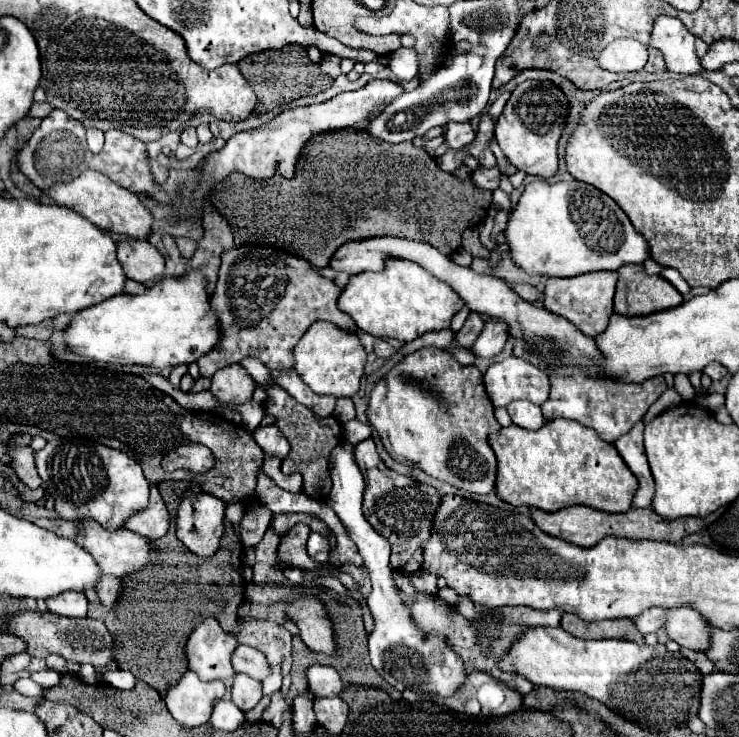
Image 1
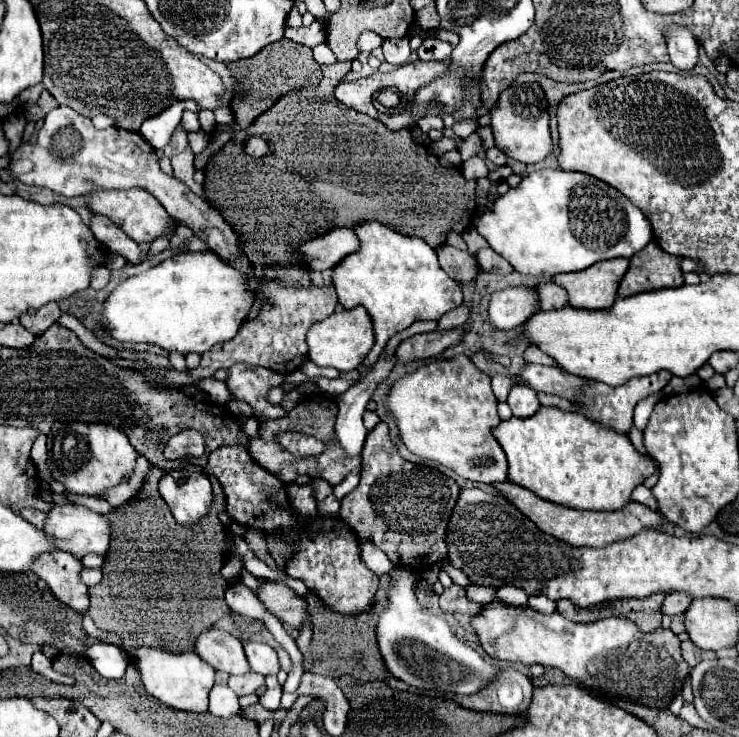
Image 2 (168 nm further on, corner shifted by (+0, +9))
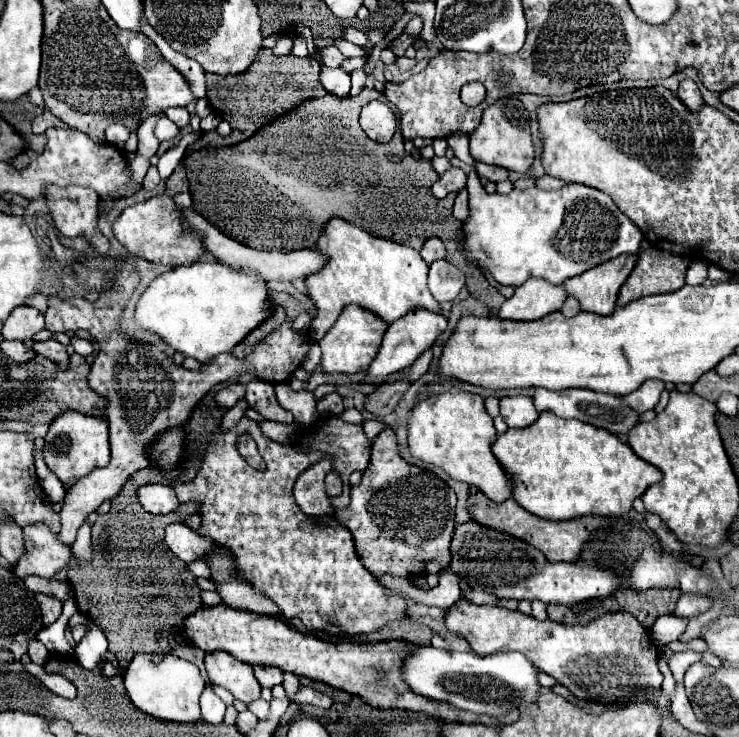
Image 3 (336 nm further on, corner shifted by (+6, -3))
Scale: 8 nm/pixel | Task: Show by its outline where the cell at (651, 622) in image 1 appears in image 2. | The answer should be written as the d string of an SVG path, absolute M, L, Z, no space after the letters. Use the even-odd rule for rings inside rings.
M673 592L673 594L669 594L669 596L665 598L661 610L663 610L663 614L667 614L667 616L685 614L687 608L691 606L691 602L693 602L691 596L687 596L687 594L683 594L683 592Z

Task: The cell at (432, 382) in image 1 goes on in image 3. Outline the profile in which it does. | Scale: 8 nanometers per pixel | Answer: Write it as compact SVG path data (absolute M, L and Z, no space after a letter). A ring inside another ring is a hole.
M451 386L447 392L427 396L409 412L407 432L409 454L413 458L443 468L453 480L479 488L493 502L505 502L511 498L509 476L499 468L499 462L491 452L491 444L497 440L493 418L487 414L479 394Z

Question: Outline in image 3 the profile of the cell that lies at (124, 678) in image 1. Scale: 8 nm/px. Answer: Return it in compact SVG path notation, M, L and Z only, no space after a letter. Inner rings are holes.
M87 618L85 626L87 626L87 634L75 646L75 660L85 670L101 670L101 666L105 662L105 656L107 656L105 634L101 632L101 626L93 624L93 620L89 620L89 618Z

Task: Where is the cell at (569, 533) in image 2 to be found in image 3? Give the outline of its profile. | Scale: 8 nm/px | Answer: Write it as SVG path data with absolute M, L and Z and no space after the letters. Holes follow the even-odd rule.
M471 488L469 494L469 510L471 510L471 518L481 522L481 524L489 524L493 528L505 530L511 536L519 536L521 540L529 542L531 546L539 548L549 562L575 562L583 550L583 546L587 544L589 536L593 536L599 528L609 526L611 522L605 518L597 518L597 516L581 516L575 520L565 520L565 522L551 522L545 518L539 518L527 510L523 510L513 498L501 502L501 504L493 504L493 500L489 500L481 490Z

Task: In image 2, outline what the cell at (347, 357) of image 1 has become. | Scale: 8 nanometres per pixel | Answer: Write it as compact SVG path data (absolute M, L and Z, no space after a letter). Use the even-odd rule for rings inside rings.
M363 306L335 312L327 320L311 326L311 330L307 332L307 344L309 344L309 360L315 362L317 366L333 366L339 372L351 372L365 360L365 356L375 344L371 316Z

